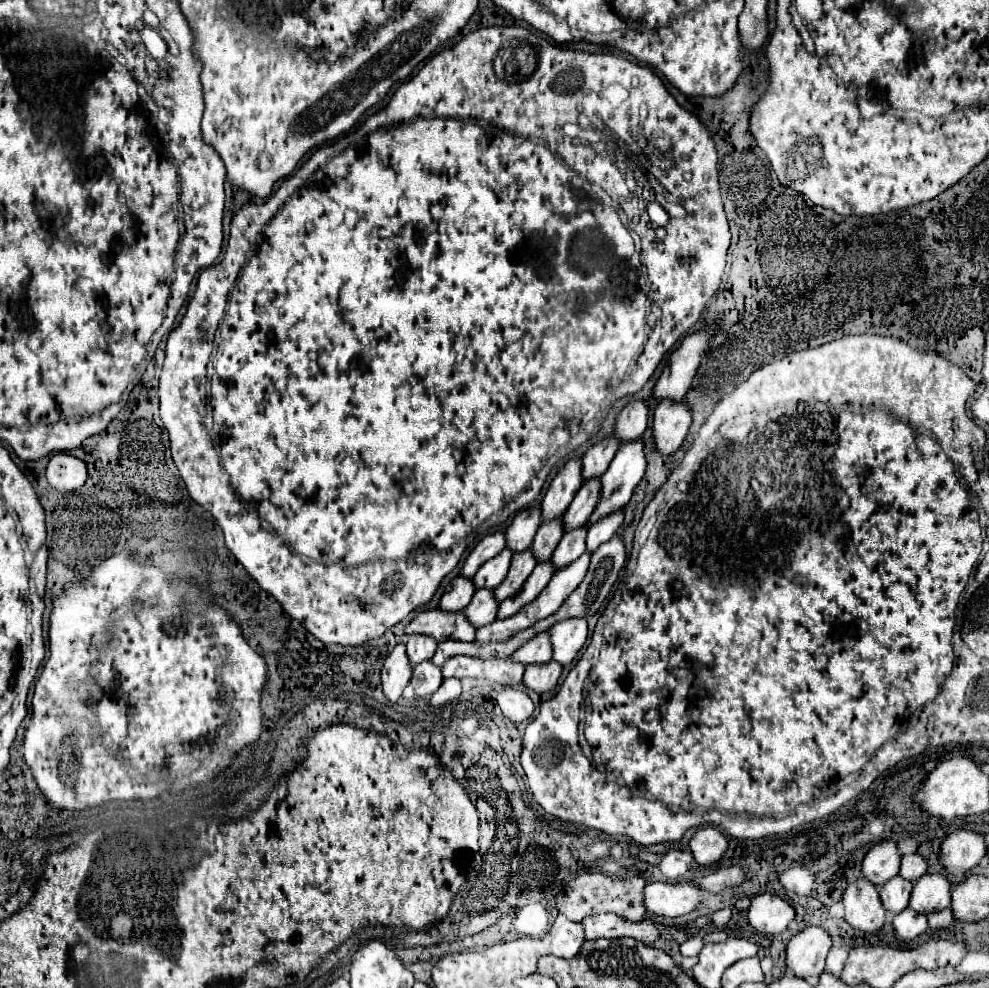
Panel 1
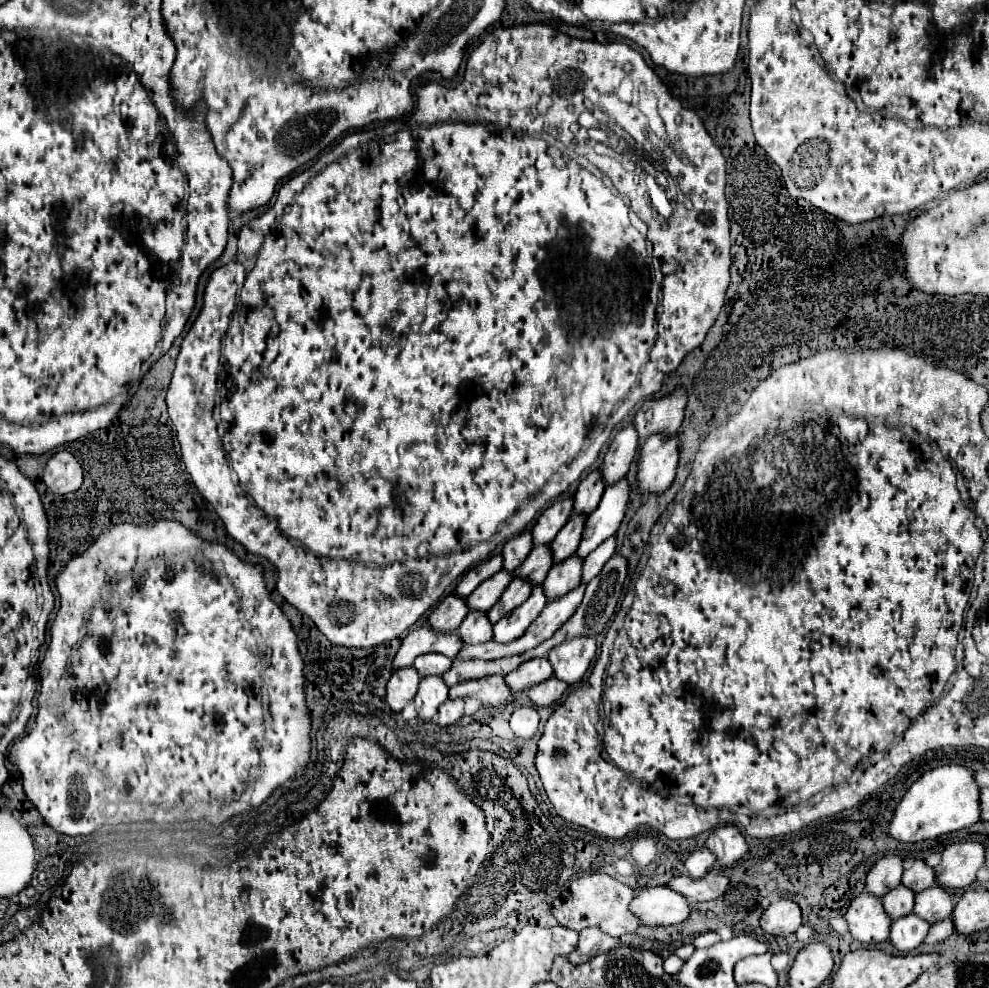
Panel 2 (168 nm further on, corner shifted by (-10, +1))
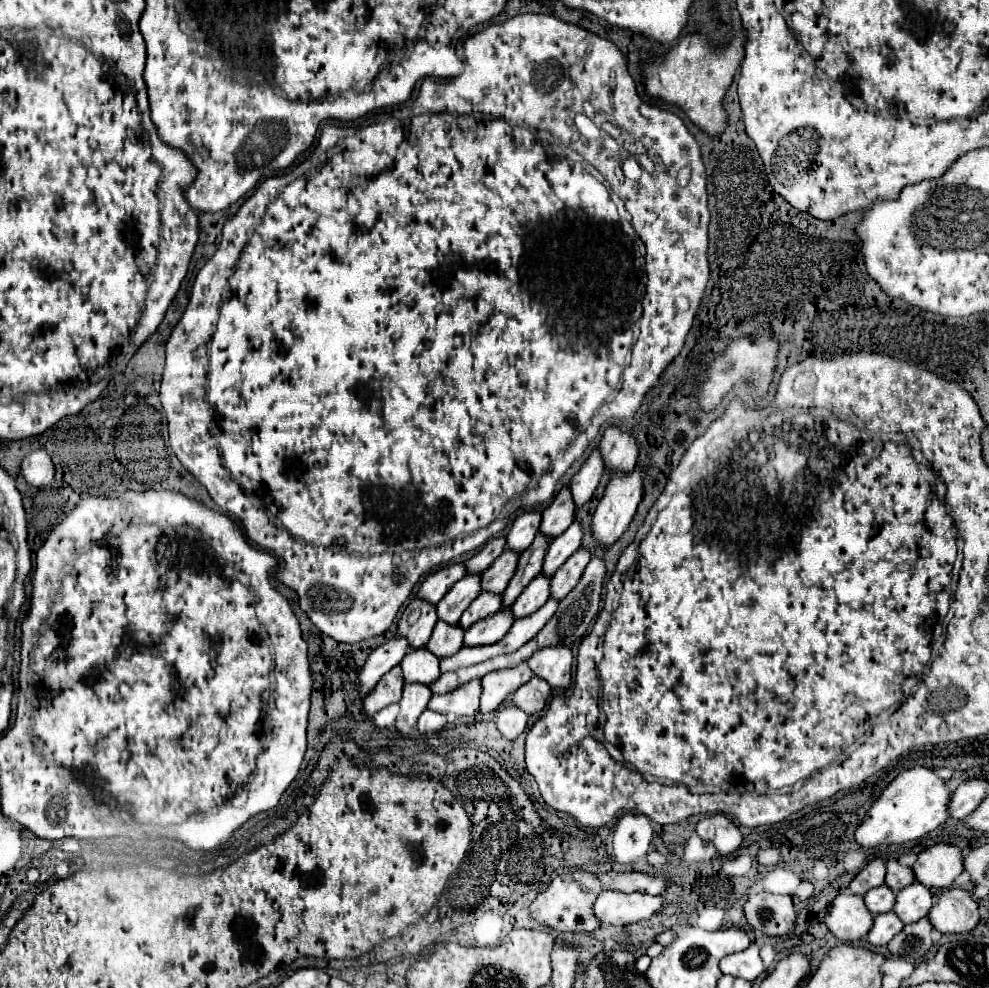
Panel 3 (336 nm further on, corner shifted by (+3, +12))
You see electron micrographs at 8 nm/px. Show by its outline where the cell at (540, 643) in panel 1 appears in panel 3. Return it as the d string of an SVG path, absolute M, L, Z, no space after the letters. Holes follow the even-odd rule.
M522 662L512 670L498 670L496 674L488 674L482 678L482 696L480 696L480 714L488 714L498 710L510 694L514 694L522 684L532 678L528 664Z

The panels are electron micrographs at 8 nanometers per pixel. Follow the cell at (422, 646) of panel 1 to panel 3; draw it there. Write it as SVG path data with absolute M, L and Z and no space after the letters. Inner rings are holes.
M426 648L408 652L404 656L404 660L400 662L400 666L402 666L406 682L420 682L420 684L430 686L440 676L438 662L436 662L436 658L432 658L432 654L428 654Z

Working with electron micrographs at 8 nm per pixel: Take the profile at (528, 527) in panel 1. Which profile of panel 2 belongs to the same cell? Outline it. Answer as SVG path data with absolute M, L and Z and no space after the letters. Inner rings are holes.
M523 531L519 537L511 537L505 545L503 545L503 569L507 571L515 571L531 553L533 549L533 539L529 531Z

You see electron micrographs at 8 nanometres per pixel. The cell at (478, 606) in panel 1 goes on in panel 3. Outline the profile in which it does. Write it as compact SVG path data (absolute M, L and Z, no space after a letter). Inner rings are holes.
M438 622L434 626L434 632L432 632L432 638L430 642L426 644L428 652L432 652L436 658L448 658L448 656L454 656L460 648L462 648L462 638L464 638L464 632L460 630L460 626L448 626L446 622Z

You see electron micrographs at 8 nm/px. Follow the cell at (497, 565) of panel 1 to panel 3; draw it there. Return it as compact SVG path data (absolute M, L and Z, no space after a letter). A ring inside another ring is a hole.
M466 574L452 590L436 604L438 620L444 620L448 624L456 624L462 616L462 612L470 606L470 602L480 594L480 576L478 574Z

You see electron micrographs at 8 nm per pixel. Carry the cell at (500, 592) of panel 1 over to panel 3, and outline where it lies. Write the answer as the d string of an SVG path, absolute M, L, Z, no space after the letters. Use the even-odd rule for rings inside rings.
M480 594L478 598L474 598L474 602L464 610L462 618L460 618L460 628L468 630L472 624L476 624L478 620L484 620L492 614L496 614L500 610L500 596L494 594Z

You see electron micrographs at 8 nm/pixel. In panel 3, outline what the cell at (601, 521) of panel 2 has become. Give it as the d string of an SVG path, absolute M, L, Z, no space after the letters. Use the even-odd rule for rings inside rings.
M574 520L564 534L560 534L550 542L542 564L542 574L552 578L554 572L568 560L568 556L580 548L580 540L582 540L582 526L578 520Z

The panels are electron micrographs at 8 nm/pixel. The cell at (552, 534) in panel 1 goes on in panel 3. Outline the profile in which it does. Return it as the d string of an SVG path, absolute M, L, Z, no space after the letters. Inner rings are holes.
M510 550L502 552L494 564L484 570L480 574L480 588L484 592L492 592L492 594L502 594L510 582L510 578L516 572L516 564L518 564L518 554L512 554Z

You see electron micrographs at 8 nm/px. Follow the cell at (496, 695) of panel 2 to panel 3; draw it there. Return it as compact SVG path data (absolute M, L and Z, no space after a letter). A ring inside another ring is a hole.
M468 682L468 686L460 686L452 694L432 696L428 708L440 714L456 714L456 716L476 716L480 702L480 682Z

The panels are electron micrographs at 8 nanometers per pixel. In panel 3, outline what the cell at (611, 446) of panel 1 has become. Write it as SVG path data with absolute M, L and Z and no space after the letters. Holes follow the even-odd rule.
M564 486L556 498L552 500L552 504L542 512L542 524L540 524L540 534L548 536L548 538L556 538L560 536L572 522L574 522L574 504L572 504L572 496L570 490Z

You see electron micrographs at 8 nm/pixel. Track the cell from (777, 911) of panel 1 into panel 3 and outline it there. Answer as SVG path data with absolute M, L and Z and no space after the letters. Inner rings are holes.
M770 892L750 894L744 904L744 916L754 930L762 930L766 936L772 938L786 936L796 926L792 898Z

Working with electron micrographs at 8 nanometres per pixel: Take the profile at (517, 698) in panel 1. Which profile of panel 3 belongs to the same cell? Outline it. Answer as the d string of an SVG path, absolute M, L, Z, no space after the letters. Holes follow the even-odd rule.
M512 704L496 712L496 726L500 734L508 740L518 738L526 730L526 722L528 722L528 716L522 710L516 710L516 706Z

